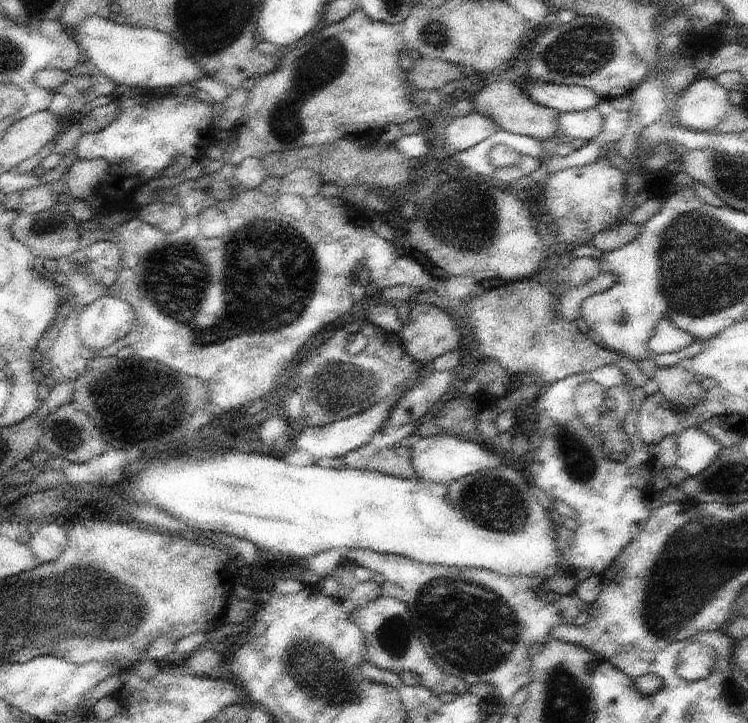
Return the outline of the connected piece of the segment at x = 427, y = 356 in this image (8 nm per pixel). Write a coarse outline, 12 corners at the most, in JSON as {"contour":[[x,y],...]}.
{"contour":[[412,301],[398,333],[406,354],[426,365],[460,351],[457,321]]}

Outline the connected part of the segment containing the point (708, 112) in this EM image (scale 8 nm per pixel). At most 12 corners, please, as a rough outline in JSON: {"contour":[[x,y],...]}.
{"contour":[[700,75],[680,94],[671,117],[711,131],[726,118],[728,89]]}

